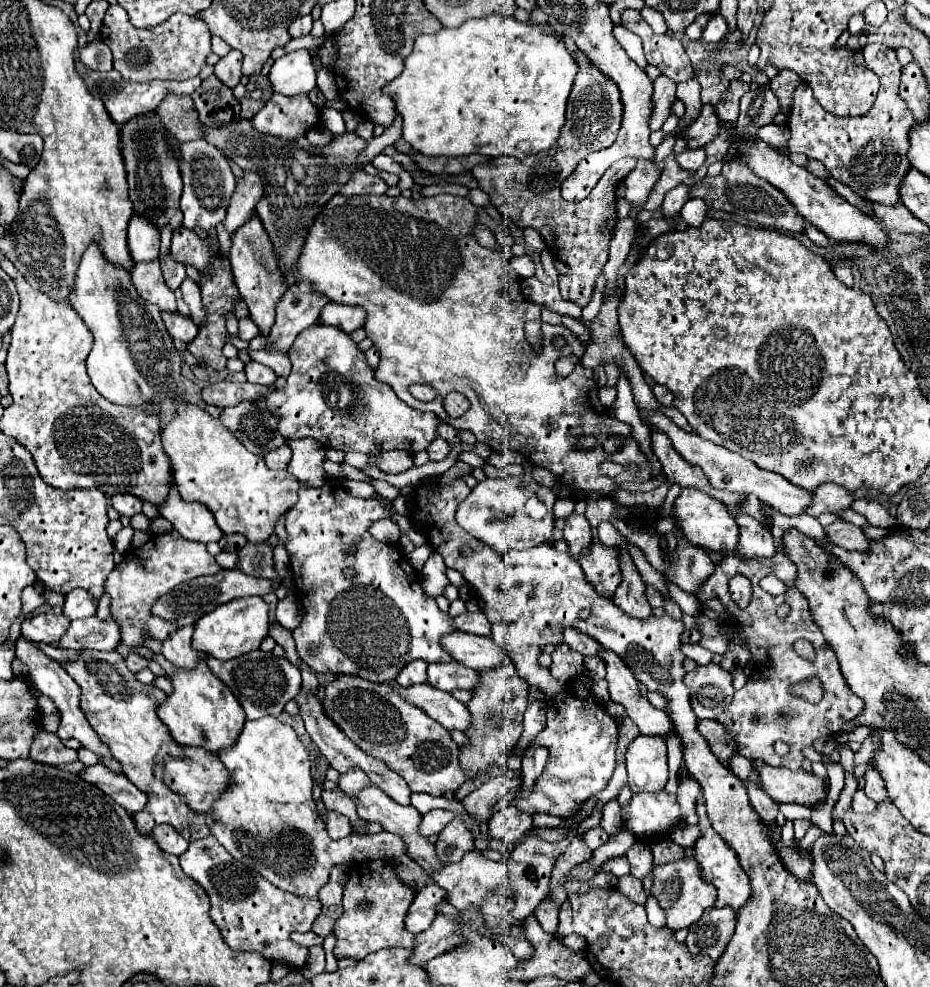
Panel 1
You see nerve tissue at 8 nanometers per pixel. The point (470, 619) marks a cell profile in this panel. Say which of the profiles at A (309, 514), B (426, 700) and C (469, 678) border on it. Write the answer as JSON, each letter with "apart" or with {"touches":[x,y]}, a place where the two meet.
{"A":{"touches":[455,624]},"B":"apart","C":"apart"}

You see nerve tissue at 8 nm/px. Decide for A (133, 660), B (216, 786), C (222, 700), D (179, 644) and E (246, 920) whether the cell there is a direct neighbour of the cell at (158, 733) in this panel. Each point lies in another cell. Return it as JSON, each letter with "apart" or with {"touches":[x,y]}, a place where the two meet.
{"A":{"touches":[128,667]},"B":{"touches":[173,790]},"C":{"touches":[165,724]},"D":"apart","E":{"touches":[199,838]}}

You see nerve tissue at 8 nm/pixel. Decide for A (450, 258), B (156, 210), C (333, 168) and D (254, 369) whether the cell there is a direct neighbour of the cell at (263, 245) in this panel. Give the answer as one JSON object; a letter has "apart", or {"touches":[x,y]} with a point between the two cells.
{"A":{"touches":[284,277]},"B":"apart","C":{"touches":[270,241]},"D":"apart"}

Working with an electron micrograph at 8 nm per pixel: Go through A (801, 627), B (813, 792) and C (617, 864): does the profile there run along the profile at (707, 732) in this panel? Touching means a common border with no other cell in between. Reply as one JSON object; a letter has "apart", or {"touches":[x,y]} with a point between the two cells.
{"A":{"touches":[728,734]},"B":"apart","C":"apart"}

